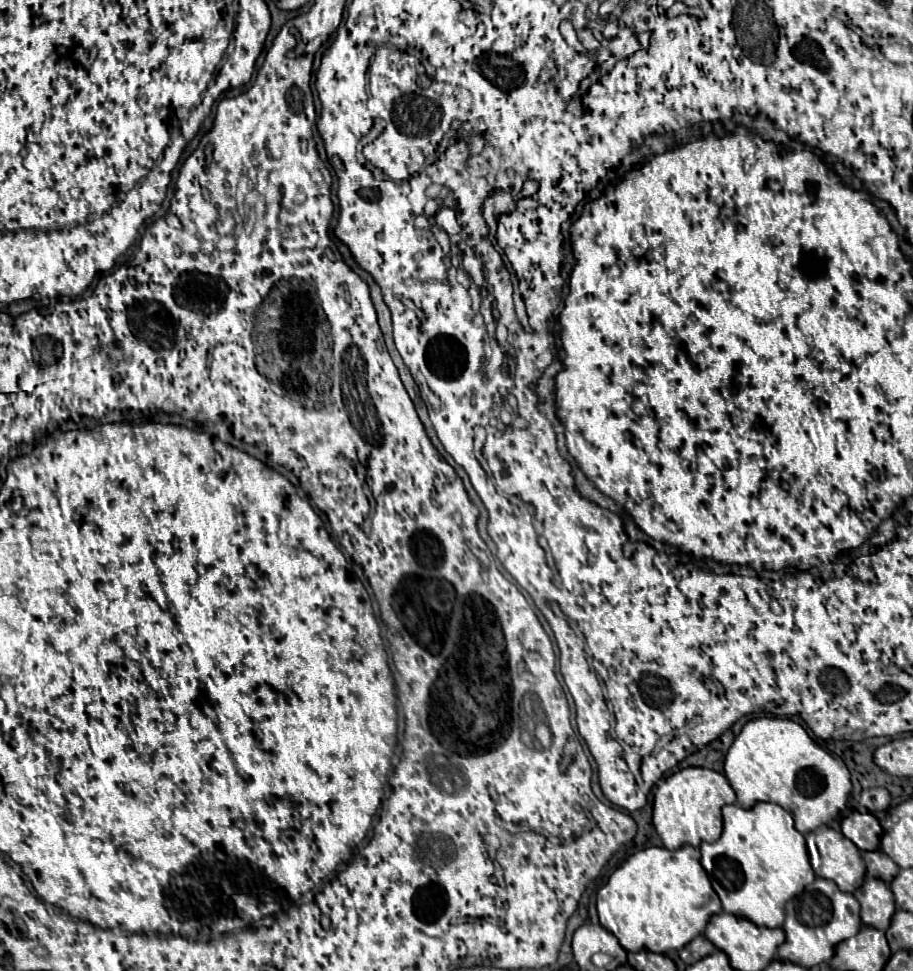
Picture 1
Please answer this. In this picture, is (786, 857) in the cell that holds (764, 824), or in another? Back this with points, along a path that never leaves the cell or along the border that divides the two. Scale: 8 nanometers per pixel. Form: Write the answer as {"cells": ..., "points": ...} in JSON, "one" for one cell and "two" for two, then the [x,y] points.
{"cells":"one","points":[[771,842]]}

